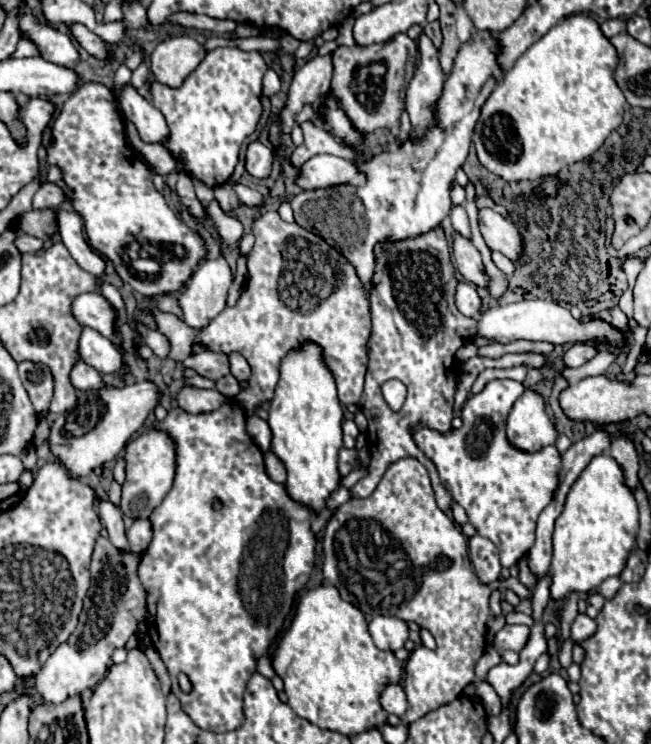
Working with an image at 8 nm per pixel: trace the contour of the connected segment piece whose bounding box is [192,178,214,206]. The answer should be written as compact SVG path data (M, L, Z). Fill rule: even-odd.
M192 178L192 180L194 180L194 186L196 186L196 196L198 196L198 200L202 202L202 206L206 206L206 204L214 198L212 190L210 190L208 186L202 186L202 182L198 182L196 178Z

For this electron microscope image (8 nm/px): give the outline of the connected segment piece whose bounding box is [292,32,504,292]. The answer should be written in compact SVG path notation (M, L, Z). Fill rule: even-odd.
M474 32L470 36L458 50L454 68L444 80L442 96L434 104L434 124L422 136L408 136L404 142L396 140L394 148L374 150L368 160L354 160L358 170L366 176L364 186L340 184L300 192L292 198L296 224L336 248L354 266L366 292L374 288L376 244L422 236L438 228L450 214L450 182L468 156L474 126L484 102L504 76L498 64L500 48L498 34Z

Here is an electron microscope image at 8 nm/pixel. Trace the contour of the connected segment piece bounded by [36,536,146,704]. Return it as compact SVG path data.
M98 538L90 564L92 586L84 600L78 626L70 634L68 642L60 644L36 674L36 688L44 702L60 704L70 694L82 694L84 690L100 684L108 672L106 668L112 664L112 652L116 648L124 648L140 622L146 620L146 590L138 576L138 564L140 554L132 556L132 552L118 550L108 538Z

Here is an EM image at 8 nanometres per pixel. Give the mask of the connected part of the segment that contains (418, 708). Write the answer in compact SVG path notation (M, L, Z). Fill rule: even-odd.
M416 458L398 460L386 470L372 496L366 500L350 498L334 512L324 530L322 570L326 580L338 588L340 596L366 616L396 616L426 626L432 632L436 650L412 650L404 666L404 692L408 698L408 710L400 718L404 726L452 702L474 680L474 668L486 648L488 598L498 586L482 584L474 574L468 558L468 538L436 506L430 476Z

